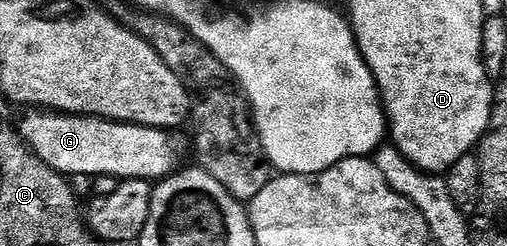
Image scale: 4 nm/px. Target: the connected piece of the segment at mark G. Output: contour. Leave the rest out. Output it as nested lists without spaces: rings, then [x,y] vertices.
[[[34,109],[22,119],[22,124],[17,124],[16,130],[26,142],[27,148],[34,152],[44,165],[56,169],[61,175],[75,177],[74,175],[111,175],[119,181],[123,179],[148,179],[161,181],[168,175],[173,175],[187,162],[186,147],[188,151],[188,139],[174,129],[163,129],[160,127],[141,127],[135,123],[116,123],[112,119],[97,119],[95,115],[64,115],[47,111],[45,109]]]

